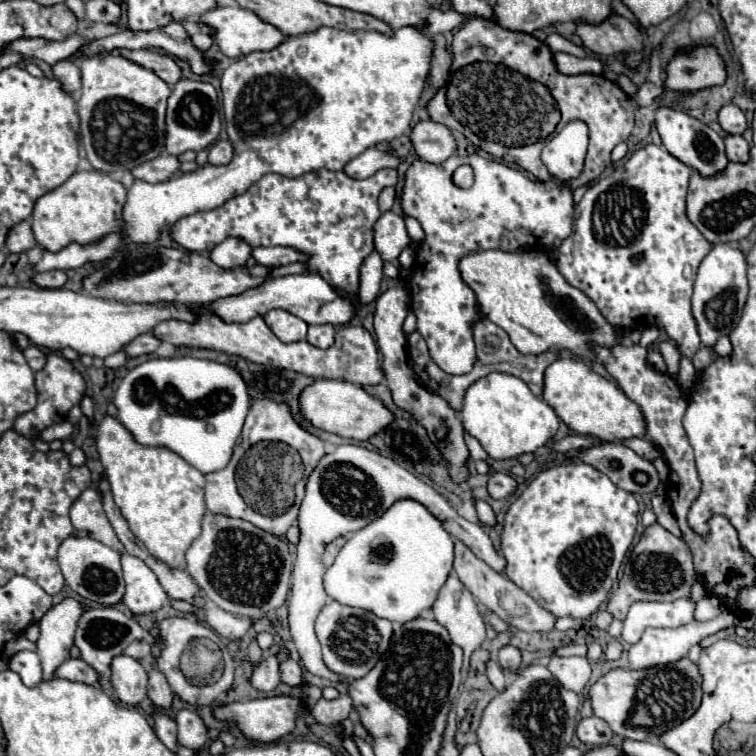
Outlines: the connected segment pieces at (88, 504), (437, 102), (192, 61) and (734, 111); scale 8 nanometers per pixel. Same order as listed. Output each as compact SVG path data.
M89 487L81 493L81 497L71 507L71 521L75 529L87 531L91 539L97 539L101 543L107 543L107 547L123 553L123 545L113 533L107 515L103 515L103 505L97 489Z
M441 88L434 96L429 105L427 105L427 113L435 122L446 125L452 132L463 133L465 127L453 117L446 103L447 88Z
M169 23L167 27L159 27L155 31L139 31L139 33L123 31L105 39L97 39L87 47L83 47L83 57L95 57L115 47L125 47L125 49L157 47L171 57L187 61L195 75L207 75L213 71L213 67L203 57L203 51L193 45L183 23Z
M725 105L719 111L719 125L723 127L723 131L727 131L729 135L741 135L747 129L747 121L745 115L739 107L735 105Z

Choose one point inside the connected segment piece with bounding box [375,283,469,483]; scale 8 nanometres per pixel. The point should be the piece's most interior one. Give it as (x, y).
(445, 430)

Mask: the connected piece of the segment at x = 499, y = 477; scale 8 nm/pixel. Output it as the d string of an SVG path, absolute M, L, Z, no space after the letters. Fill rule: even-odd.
M491 473L487 481L487 491L493 499L505 499L515 491L517 483L511 475L507 473Z

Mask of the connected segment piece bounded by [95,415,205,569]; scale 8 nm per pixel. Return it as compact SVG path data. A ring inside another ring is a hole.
M105 415L97 429L97 451L105 469L105 475L111 483L111 493L115 505L121 509L121 515L127 519L133 535L147 547L147 551L165 563L169 569L185 569L185 553L191 543L201 535L201 519L205 515L205 477L201 471L191 467L185 459L165 447L143 447L133 435L115 419Z

